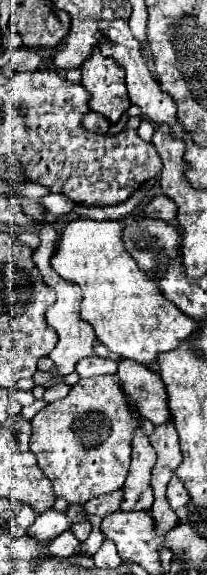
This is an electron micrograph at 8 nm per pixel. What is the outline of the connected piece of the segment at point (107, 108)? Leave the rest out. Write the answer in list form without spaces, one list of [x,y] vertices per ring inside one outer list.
[[[96,33],[95,37],[99,44],[94,48],[92,57],[82,65],[82,87],[90,93],[90,109],[108,117],[110,123],[118,123],[130,107],[124,81],[125,72],[118,66],[111,53],[102,53],[102,44],[111,49],[109,42],[99,33]]]

